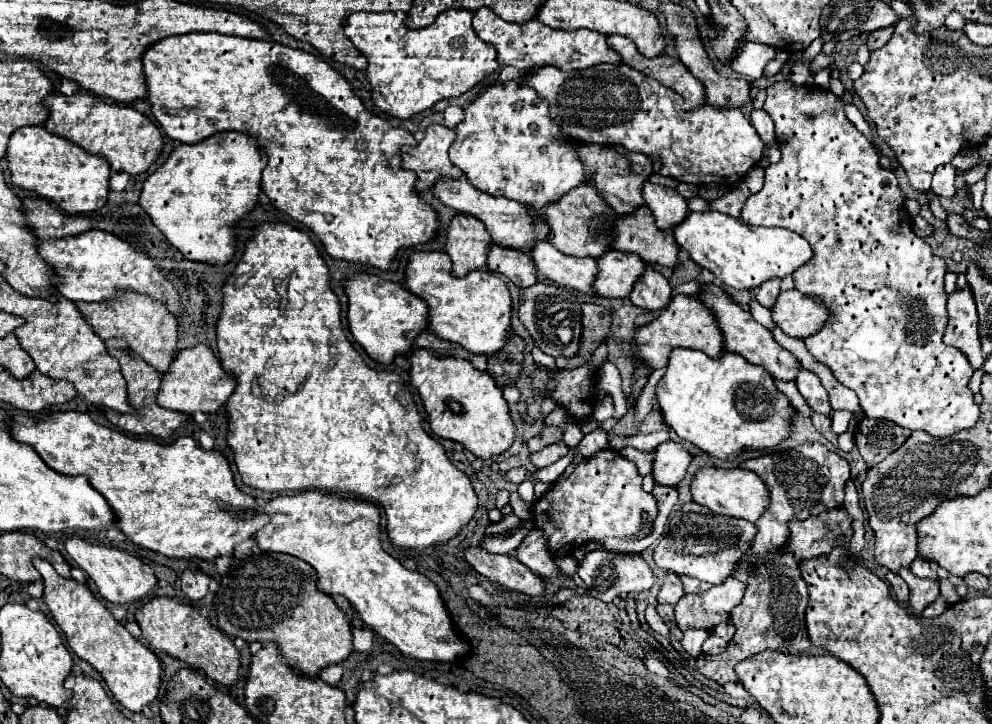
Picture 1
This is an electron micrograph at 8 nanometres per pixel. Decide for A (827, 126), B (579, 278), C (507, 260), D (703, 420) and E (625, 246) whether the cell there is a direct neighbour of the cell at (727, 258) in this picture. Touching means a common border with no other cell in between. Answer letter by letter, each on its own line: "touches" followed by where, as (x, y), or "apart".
A: touches (788, 229)
B: apart
C: apart
D: apart
E: touches (675, 241)

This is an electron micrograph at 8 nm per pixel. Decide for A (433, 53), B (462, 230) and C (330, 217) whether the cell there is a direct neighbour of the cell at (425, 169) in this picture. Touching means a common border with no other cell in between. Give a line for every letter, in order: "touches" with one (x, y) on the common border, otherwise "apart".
A: apart
B: apart
C: touches (401, 159)

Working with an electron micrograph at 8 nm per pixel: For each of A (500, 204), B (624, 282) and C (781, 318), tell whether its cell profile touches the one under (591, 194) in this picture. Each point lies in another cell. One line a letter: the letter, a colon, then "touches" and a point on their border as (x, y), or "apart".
A: touches (546, 223)
B: touches (605, 253)
C: apart

